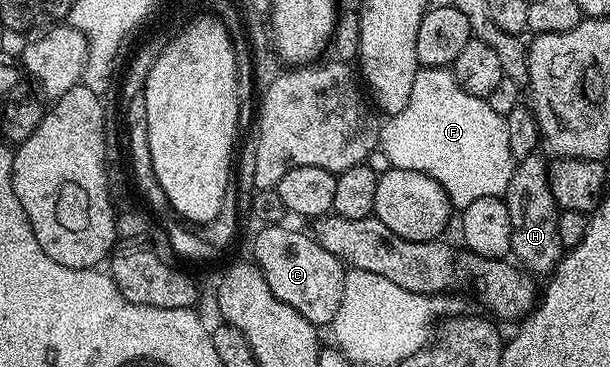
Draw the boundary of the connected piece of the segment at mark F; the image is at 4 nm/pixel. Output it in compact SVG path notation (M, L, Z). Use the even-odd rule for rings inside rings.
M420 67L414 77L410 101L404 111L389 116L380 127L379 152L384 152L387 164L406 171L424 172L445 189L451 204L462 211L474 199L504 197L514 168L510 138L506 135L506 119L493 111L488 100L470 95L458 83L451 68Z

